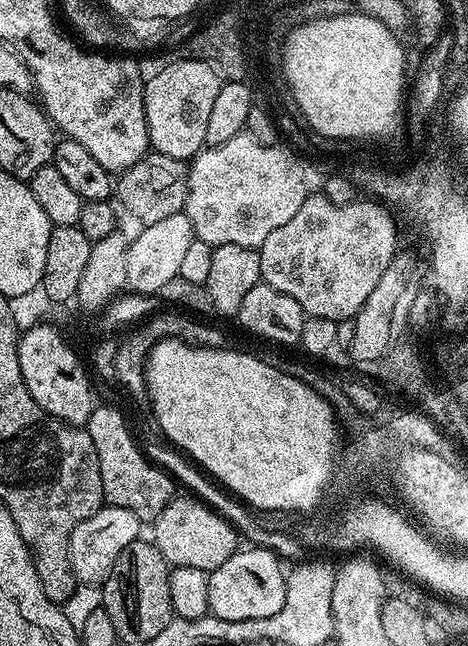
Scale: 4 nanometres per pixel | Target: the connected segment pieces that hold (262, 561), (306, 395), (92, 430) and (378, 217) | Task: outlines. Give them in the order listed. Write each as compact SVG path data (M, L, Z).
M248 546L238 550L222 566L214 569L208 578L208 610L211 615L230 622L246 622L250 618L270 618L270 614L284 612L290 599L290 589L285 569L280 569L281 561L275 552L268 548Z
M173 339L160 340L149 350L144 361L144 382L147 388L147 399L152 399L150 411L160 424L161 433L180 452L191 457L213 481L219 482L229 493L239 497L244 504L264 514L270 514L266 512L312 512L319 506L328 483L334 480L334 461L337 459L342 432L338 427L338 416L327 398L315 392L306 382L292 377L282 369L260 362L251 353L239 352L232 346L230 348L219 348L219 346L196 348L192 344L184 344L181 340Z
M93 407L86 425L90 438L94 438L94 450L98 450L98 470L102 470L102 490L105 501L111 507L130 510L141 522L152 522L174 498L174 480L163 468L149 460L134 439L130 428L124 425L124 416L116 408Z
M310 194L298 206L298 214L278 226L266 237L258 249L260 253L260 279L263 283L290 294L298 306L302 306L305 317L317 316L334 321L352 320L362 310L366 298L378 286L378 278L398 255L396 248L397 217L384 204L371 198L357 198L346 206L334 206L323 194Z

